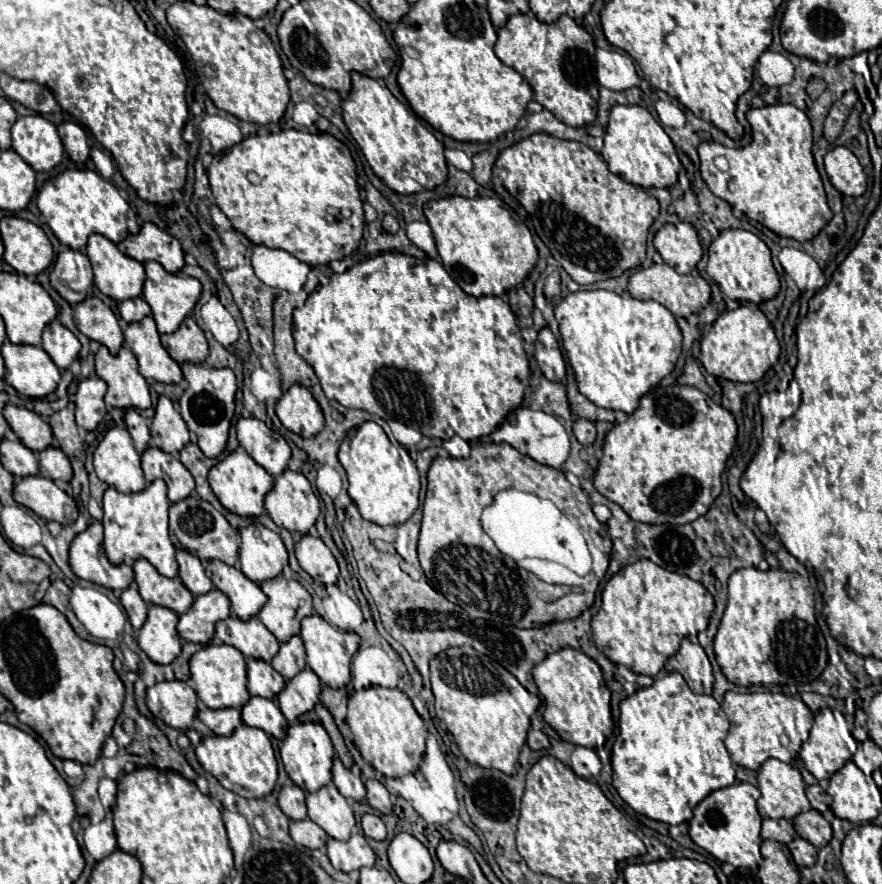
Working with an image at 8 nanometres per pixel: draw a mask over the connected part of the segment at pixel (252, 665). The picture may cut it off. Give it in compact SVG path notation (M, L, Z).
M247 660L247 690L251 696L263 696L277 700L279 692L285 688L285 678L263 660Z

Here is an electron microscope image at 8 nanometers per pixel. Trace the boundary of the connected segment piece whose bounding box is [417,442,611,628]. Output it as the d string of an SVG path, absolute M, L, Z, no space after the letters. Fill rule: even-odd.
M475 442L471 446L469 458L435 458L427 472L427 494L423 502L423 520L421 534L417 544L417 554L421 568L429 580L429 584L441 592L449 602L461 606L473 618L493 620L497 624L513 624L517 628L535 628L541 624L549 624L555 620L577 618L585 612L593 600L599 582L603 580L609 554L611 554L611 538L605 536L601 522L595 518L589 500L575 488L561 470L543 466L529 456L523 456L509 444L485 444ZM503 488L517 488L531 492L539 498L551 500L561 512L573 516L579 526L587 532L585 540L589 552L593 556L593 568L587 576L575 576L567 572L565 566L547 560L525 558L519 560L519 568L527 568L529 572L539 572L543 580L553 580L553 584L581 586L581 594L569 594L555 602L543 602L533 588L529 588L517 574L517 570L507 568L503 562L503 554L491 544L491 538L483 532L479 524L481 510L491 504L495 492Z

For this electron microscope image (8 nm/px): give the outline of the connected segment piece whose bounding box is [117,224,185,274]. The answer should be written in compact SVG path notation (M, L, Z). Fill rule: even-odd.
M143 224L139 234L127 236L117 244L117 248L137 262L155 260L171 274L181 272L181 268L185 266L185 254L179 240L175 240L155 224Z

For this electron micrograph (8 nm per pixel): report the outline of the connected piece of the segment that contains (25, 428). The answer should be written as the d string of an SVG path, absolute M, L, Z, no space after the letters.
M9 404L3 410L3 416L7 420L7 424L11 426L11 430L19 436L19 440L33 452L41 452L45 448L51 446L53 434L51 434L51 426L45 424L41 420L39 414L23 408L23 406L13 406Z

